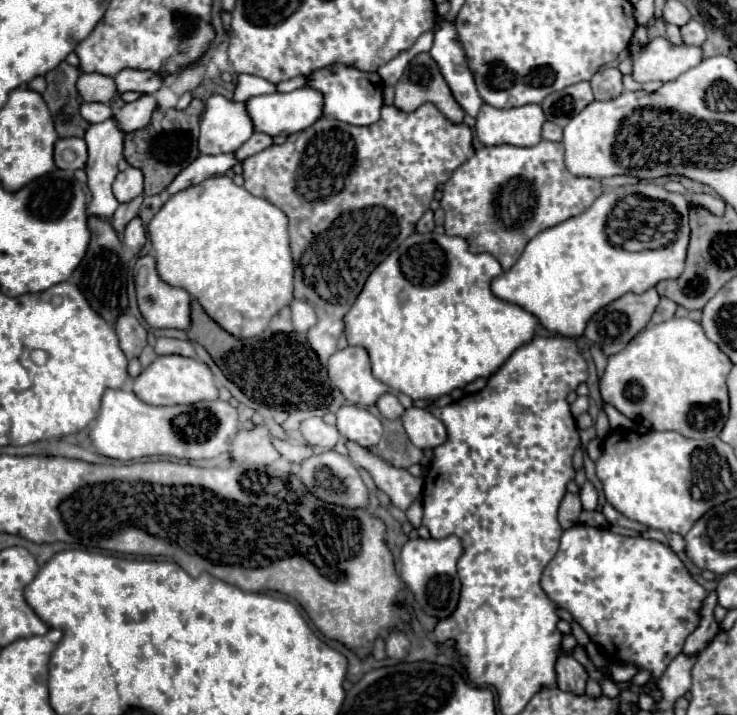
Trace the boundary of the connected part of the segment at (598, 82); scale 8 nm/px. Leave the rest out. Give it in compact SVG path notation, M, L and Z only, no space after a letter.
M608 66L608 68L598 70L592 76L590 84L592 84L592 90L594 90L594 98L596 100L612 100L620 92L624 92L624 88L622 88L622 74L614 66Z

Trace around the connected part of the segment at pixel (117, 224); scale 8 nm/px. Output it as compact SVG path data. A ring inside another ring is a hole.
M138 196L136 200L130 200L128 204L120 204L120 206L116 208L116 212L114 212L114 216L112 216L110 222L112 222L112 226L114 226L114 230L116 230L118 234L122 234L124 228L126 228L126 224L138 214L140 204L142 204L142 198Z

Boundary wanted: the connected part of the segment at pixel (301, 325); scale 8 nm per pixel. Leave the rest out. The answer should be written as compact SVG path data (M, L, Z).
M294 300L290 304L290 310L292 310L292 322L296 332L306 332L316 324L316 312L306 300Z

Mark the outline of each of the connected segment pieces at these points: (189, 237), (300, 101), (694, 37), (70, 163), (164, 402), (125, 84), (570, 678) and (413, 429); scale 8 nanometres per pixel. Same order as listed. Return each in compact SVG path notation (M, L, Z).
M212 176L184 192L170 196L150 220L148 234L158 262L158 276L170 286L190 292L206 314L228 334L252 338L262 334L272 316L292 302L294 262L288 244L288 216L264 198L252 196L228 176Z
M300 88L288 94L272 92L264 96L252 96L246 100L248 116L252 118L254 130L264 132L268 136L290 136L312 126L322 116L322 96L312 88Z
M690 20L688 24L684 24L680 28L680 32L682 32L684 44L688 44L688 46L702 46L704 40L706 40L706 32L696 20Z
M60 138L54 144L54 162L62 170L78 170L86 164L86 142L82 138Z
M158 356L148 368L140 372L140 376L134 378L132 392L146 404L158 404L158 406L194 404L200 400L218 398L218 388L214 384L210 368L198 362L196 358L184 358L184 356Z
M122 70L114 76L118 92L138 92L138 94L154 94L160 86L164 86L164 76L154 70Z
M560 652L556 660L556 676L558 676L558 688L560 690L570 690L570 692L584 692L588 672L584 666L574 660L572 654Z
M408 408L402 416L402 422L412 444L422 450L434 450L448 440L444 424L422 408Z

